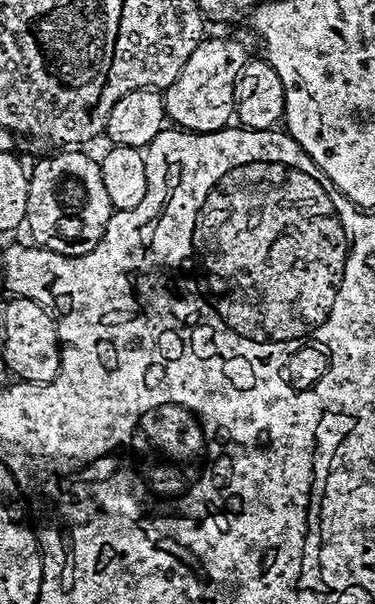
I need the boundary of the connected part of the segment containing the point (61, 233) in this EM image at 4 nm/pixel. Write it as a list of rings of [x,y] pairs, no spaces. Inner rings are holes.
[[[60,150],[57,156],[40,160],[30,172],[28,182],[28,218],[26,228],[32,231],[37,245],[63,256],[81,256],[102,238],[114,211],[110,194],[102,182],[102,170],[84,150]]]

